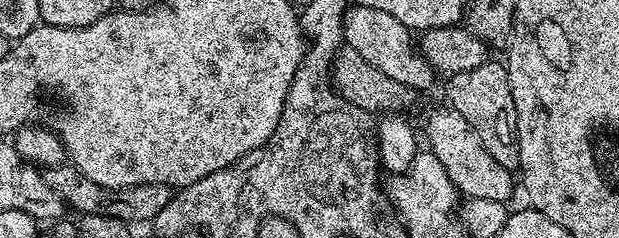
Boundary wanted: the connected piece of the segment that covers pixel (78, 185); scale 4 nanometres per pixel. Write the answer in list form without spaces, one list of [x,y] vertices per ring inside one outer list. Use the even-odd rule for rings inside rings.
[[[70,162],[58,164],[56,168],[42,169],[42,173],[45,178],[45,186],[49,186],[49,190],[53,190],[53,194],[57,194],[57,198],[61,198],[70,211],[72,208],[75,214],[85,216],[94,212],[102,212],[103,215],[112,216],[118,220],[151,222],[154,221],[157,214],[161,214],[161,210],[165,210],[165,206],[169,206],[173,195],[172,189],[166,184],[142,184],[118,190],[102,188],[93,182],[93,178],[85,178],[85,174],[81,174],[81,170],[77,170]]]

